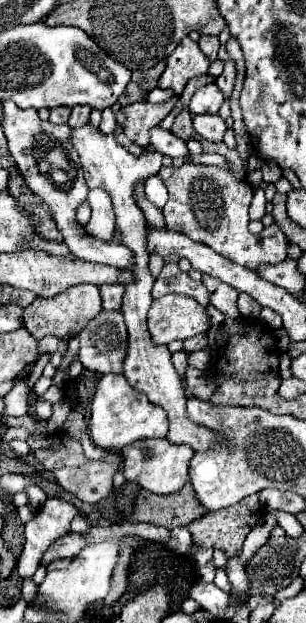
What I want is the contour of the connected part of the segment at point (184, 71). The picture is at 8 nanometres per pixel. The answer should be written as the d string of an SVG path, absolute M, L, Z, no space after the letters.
M186 36L176 46L176 50L168 56L168 64L158 80L158 86L170 88L174 90L174 94L180 96L184 92L186 82L194 76L206 74L208 66L210 66L210 60L202 54L200 46Z

